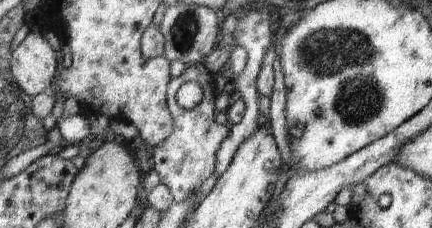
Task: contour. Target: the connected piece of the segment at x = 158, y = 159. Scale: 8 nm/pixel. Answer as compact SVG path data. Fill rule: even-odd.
M204 64L189 66L178 78L172 79L167 87L167 106L172 118L172 134L160 144L150 148L153 170L160 175L160 183L167 186L172 193L173 203L184 202L192 192L196 192L208 176L212 176L216 168L216 154L230 134L230 128L220 125L215 120L214 80L205 68ZM182 82L196 82L204 98L198 106L192 110L184 110L176 102L176 90L182 86Z

